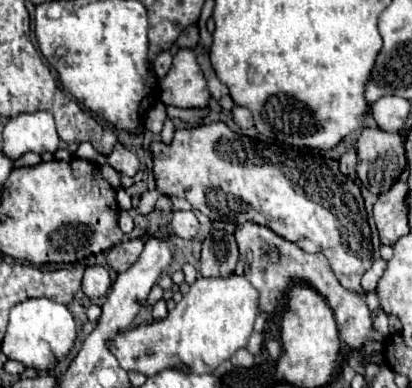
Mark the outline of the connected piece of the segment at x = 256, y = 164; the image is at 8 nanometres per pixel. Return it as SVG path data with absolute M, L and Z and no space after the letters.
M204 123L200 127L176 129L172 145L154 143L154 175L156 195L174 195L186 199L194 209L202 211L212 221L224 223L258 223L270 227L274 233L296 243L308 253L322 253L342 287L362 295L360 279L372 267L370 227L366 221L364 199L358 185L340 173L338 161L296 153L288 147L268 145L258 139L248 139L228 129L224 123Z

